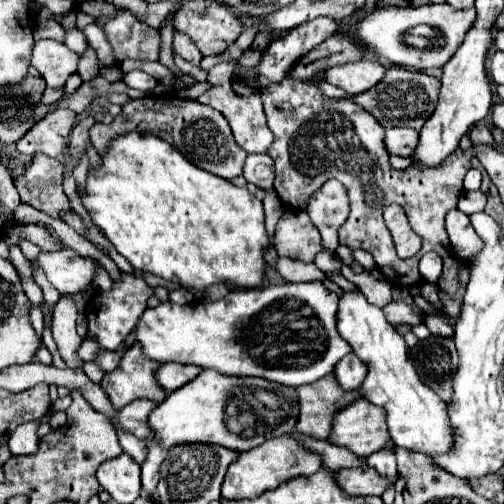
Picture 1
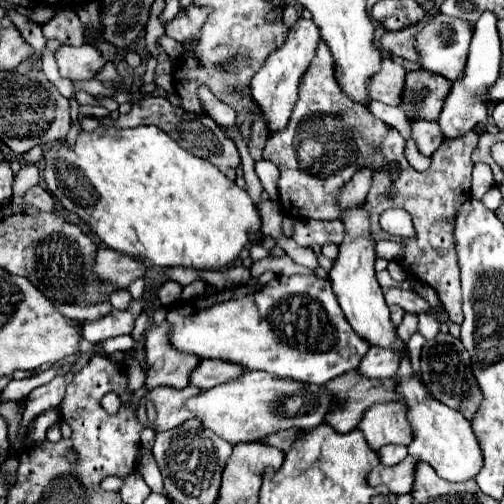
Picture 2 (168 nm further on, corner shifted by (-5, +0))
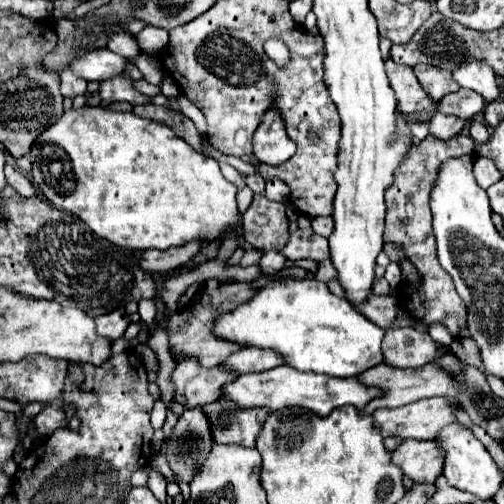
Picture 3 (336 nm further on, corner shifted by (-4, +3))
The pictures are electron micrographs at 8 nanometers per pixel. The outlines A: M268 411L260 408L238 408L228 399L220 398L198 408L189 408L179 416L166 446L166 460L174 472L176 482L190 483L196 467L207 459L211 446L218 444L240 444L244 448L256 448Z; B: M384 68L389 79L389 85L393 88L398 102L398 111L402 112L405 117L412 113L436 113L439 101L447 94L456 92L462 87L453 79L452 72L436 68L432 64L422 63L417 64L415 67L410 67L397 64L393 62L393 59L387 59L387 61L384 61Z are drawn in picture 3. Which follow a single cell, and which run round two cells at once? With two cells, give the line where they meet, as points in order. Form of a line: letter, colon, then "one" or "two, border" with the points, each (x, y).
A: two, border (200, 407), (209, 421), (210, 433), (216, 442)
B: two, border (413, 67), (412, 70), (418, 84), (434, 100), (438, 101)

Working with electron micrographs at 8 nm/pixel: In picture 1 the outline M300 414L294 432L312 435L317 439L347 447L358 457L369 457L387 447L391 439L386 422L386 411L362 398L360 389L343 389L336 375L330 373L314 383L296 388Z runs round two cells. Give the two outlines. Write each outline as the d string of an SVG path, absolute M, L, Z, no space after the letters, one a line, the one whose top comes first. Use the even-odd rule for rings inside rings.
M330 373L314 383L296 388L300 414L294 432L328 440L331 436L333 418L339 411L362 399L360 389L343 389L336 375Z
M362 398L335 415L328 442L366 458L387 447L390 439L386 411Z

